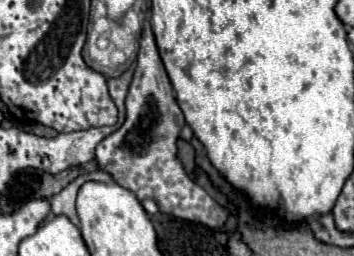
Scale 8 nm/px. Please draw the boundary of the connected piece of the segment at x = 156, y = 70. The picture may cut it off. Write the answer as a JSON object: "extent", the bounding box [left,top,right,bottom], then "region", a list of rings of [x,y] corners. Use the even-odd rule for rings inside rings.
{"extent":[96,20,224,228],"region":[[[144,20],[140,50],[136,60],[132,84],[126,94],[126,120],[124,124],[102,140],[96,148],[96,160],[102,170],[114,176],[124,188],[136,192],[140,200],[154,198],[162,212],[174,214],[182,220],[206,224],[210,228],[224,226],[224,210],[210,198],[210,194],[198,186],[178,160],[178,138],[186,120],[174,98],[174,88],[168,80],[164,64],[160,60],[150,22]]]}

